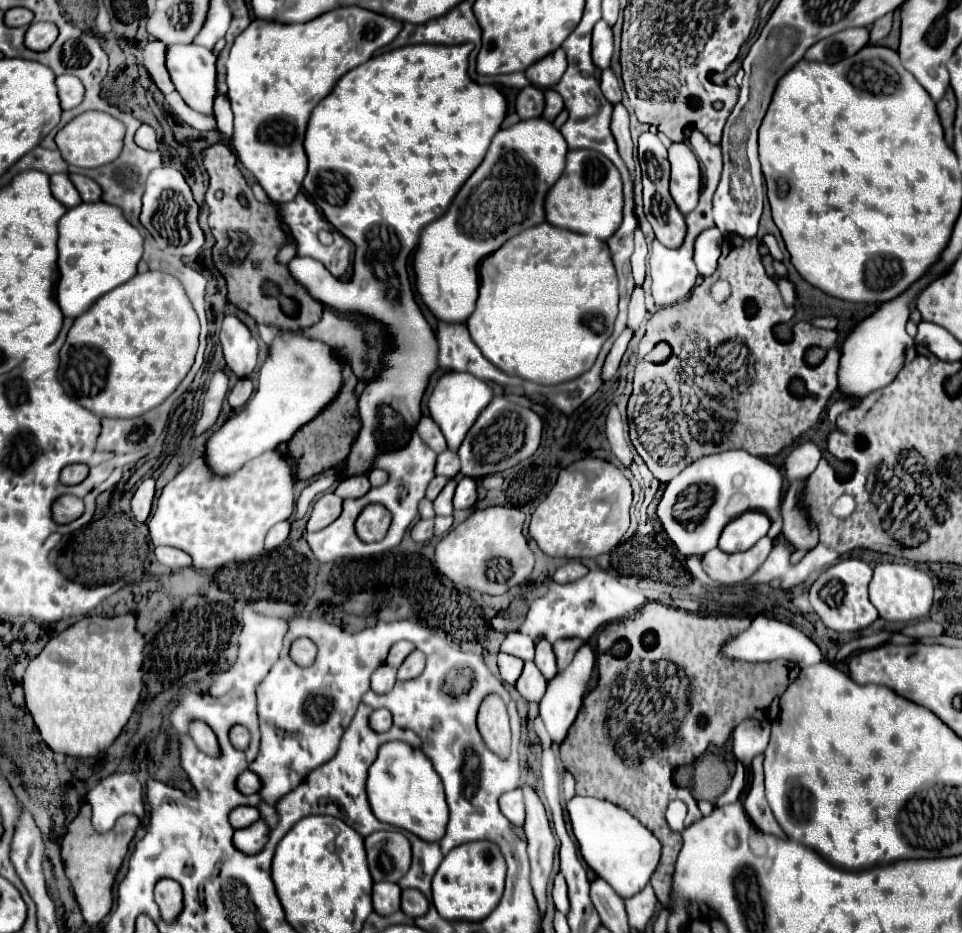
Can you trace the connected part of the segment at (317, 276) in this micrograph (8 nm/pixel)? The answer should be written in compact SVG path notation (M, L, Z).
M467 42L467 44L459 44L459 46L429 46L429 44L415 44L415 46L403 46L403 48L397 48L397 50L391 50L391 52L385 52L385 54L379 54L379 56L373 56L371 60L367 60L365 64L353 68L351 72L347 72L337 84L335 88L331 90L331 94L319 102L319 106L315 106L313 114L311 114L311 120L309 120L309 128L307 128L307 136L305 136L305 152L307 152L307 158L309 158L309 172L303 180L303 188L307 190L307 194L311 196L311 200L323 210L325 218L343 234L347 236L353 244L355 244L355 260L353 260L353 277L351 281L342 281L334 277L323 264L311 264L311 258L301 258L301 256L295 256L291 262L289 262L289 270L291 274L311 292L311 296L315 296L315 300L319 300L321 304L329 306L329 308L335 308L343 314L349 314L349 312L359 312L359 314L365 314L369 318L375 318L379 322L385 324L385 330L389 332L389 346L391 350L385 354L385 370L379 374L379 378L375 382L371 382L361 400L359 400L359 416L361 416L361 430L359 430L359 436L351 448L351 454L347 458L347 468L343 470L343 476L355 476L355 474L365 474L369 472L371 468L371 462L375 458L375 452L379 452L379 446L375 444L375 438L371 434L371 428L373 428L373 422L375 422L375 410L381 406L381 404L390 405L395 412L403 419L405 424L410 429L417 427L417 422L421 418L421 398L423 398L423 392L427 388L427 382L429 382L429 376L437 370L437 356L435 356L435 336L433 336L433 330L431 326L427 324L427 320L423 318L419 306L415 304L413 300L413 292L411 292L411 284L409 284L409 276L407 276L407 258L409 254L415 250L415 244L419 242L419 232L423 226L427 226L429 222L437 220L439 216L443 216L443 212L447 212L451 200L455 198L455 194L459 192L459 188L465 184L465 180L475 172L475 168L483 162L483 156L493 140L493 136L497 134L497 130L501 128L501 122L505 118L505 112L507 112L507 102L505 102L505 96L495 88L495 86L489 86L489 84L475 84L469 76L467 76L467 56L469 52L473 50L473 44Z

